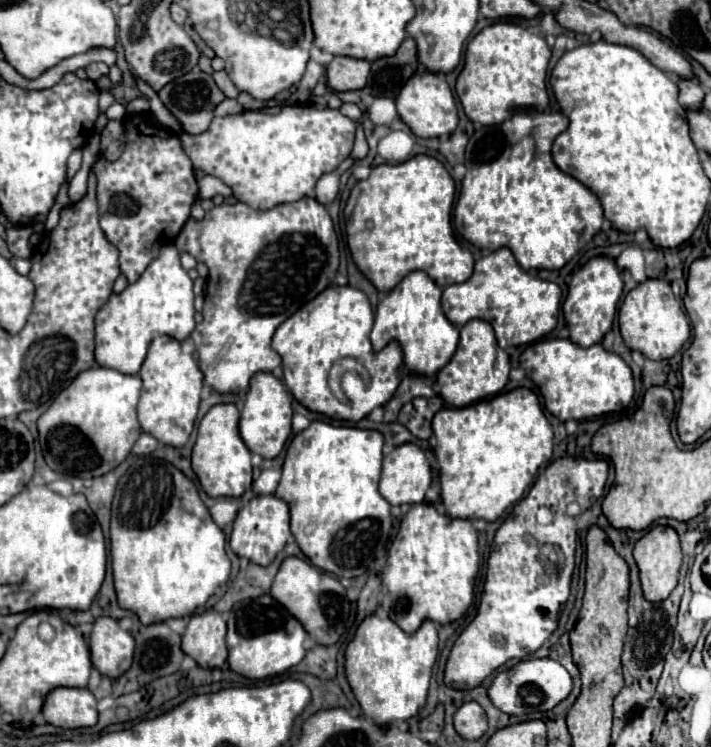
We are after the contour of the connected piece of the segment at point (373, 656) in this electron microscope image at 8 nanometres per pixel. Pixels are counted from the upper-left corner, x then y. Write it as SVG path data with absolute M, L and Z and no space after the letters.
M368 615L356 629L344 653L346 679L356 695L362 713L378 725L414 717L426 703L432 665L438 655L438 631L426 619L416 633L402 631L392 619Z

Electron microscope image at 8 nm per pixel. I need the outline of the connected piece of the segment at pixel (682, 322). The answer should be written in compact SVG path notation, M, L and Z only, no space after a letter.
M648 279L632 289L620 305L618 323L624 343L648 359L670 359L691 335L691 325L682 300L672 293L670 283L662 279Z

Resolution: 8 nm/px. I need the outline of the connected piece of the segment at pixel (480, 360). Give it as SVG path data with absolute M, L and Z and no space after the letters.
M472 319L460 329L458 351L454 353L450 363L438 371L436 379L444 401L454 407L464 407L484 397L498 395L508 383L508 373L510 373L510 357L504 349L498 347L492 325L482 319Z

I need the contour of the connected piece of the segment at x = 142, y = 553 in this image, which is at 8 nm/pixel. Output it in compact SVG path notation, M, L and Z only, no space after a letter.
M138 457L120 477L112 503L110 553L118 605L134 611L144 625L170 617L184 617L202 607L214 589L228 581L232 563L226 555L226 535L210 517L196 485L172 463L156 457Z

